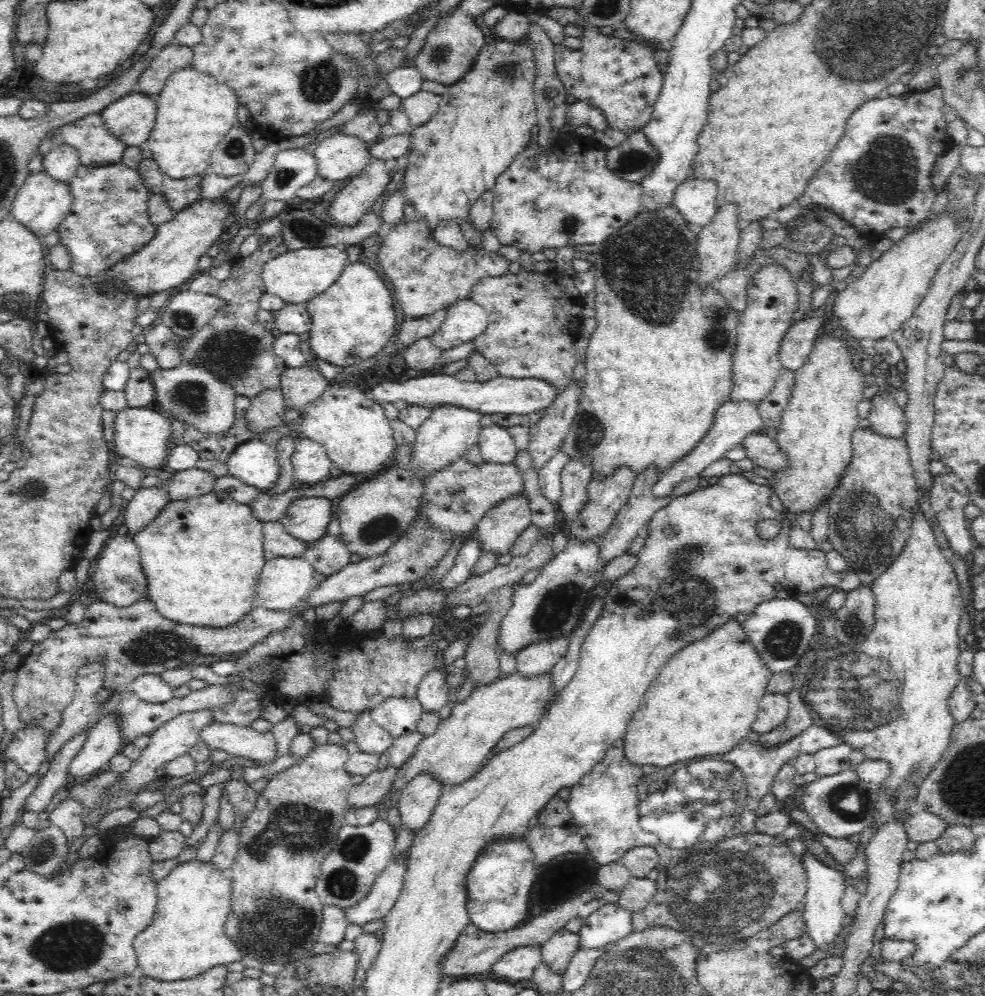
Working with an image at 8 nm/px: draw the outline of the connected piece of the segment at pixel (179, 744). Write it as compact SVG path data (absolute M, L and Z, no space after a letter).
M208 709L195 710L194 712L182 713L180 716L169 720L164 726L151 732L151 739L148 746L141 750L140 756L131 762L126 772L118 773L118 778L104 788L104 792L98 794L98 804L94 808L82 808L81 824L87 827L96 827L109 812L103 810L102 806L118 798L132 798L152 786L160 780L162 766L167 765L171 760L189 752L194 742L199 739L199 732L210 723L210 711Z

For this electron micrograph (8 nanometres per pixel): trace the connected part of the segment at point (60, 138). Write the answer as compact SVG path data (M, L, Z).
M92 113L59 128L54 145L70 145L79 152L81 164L88 167L120 162L127 146L112 135L102 115Z

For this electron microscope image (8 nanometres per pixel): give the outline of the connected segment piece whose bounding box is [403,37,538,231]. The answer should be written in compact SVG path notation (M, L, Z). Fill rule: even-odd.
M527 37L521 40L514 40L514 42L503 39L485 43L480 48L480 52L478 52L478 56L476 56L476 60L472 64L472 69L469 69L460 81L449 86L450 90L448 94L442 96L438 112L424 126L413 130L411 134L411 145L407 152L408 165L404 175L405 183L403 188L406 192L406 199L414 205L416 212L423 214L432 231L440 220L452 220L452 222L458 222L461 225L468 218L470 208L478 199L478 196L482 192L485 192L485 190L491 190L493 188L496 178L508 168L508 164L514 160L514 156L534 138L531 136L532 128L537 125L537 107L536 100L534 100L536 98L536 87L534 87L534 84L536 84L536 78L538 78L536 77L538 69L536 69L534 60L536 60L534 59L534 45Z

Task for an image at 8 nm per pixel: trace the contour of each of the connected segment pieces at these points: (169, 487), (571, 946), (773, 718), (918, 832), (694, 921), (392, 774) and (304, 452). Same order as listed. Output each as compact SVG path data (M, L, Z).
M194 467L169 475L169 480L163 478L159 485L169 492L171 500L186 500L212 492L217 480L210 471Z
M565 928L557 930L540 946L542 958L554 973L562 975L578 950L578 935Z
M767 692L760 700L760 710L751 730L758 734L774 730L786 720L788 713L789 700L786 693Z
M918 809L906 821L906 833L908 840L914 840L918 844L935 841L947 828L947 825L936 815L926 809Z
M754 832L725 838L706 850L672 855L666 863L666 869L659 872L655 885L656 894L642 911L648 925L668 927L686 933L701 944L722 944L730 947L770 928L783 916L794 911L805 900L807 876L801 860L792 854L781 835L770 836Z
M386 766L365 776L361 784L353 786L350 790L347 806L349 808L374 807L386 800L389 792L394 790L397 772L398 768L395 766Z
M307 438L300 439L296 443L291 463L294 481L312 486L330 478L330 468L333 467L326 449L320 443Z

